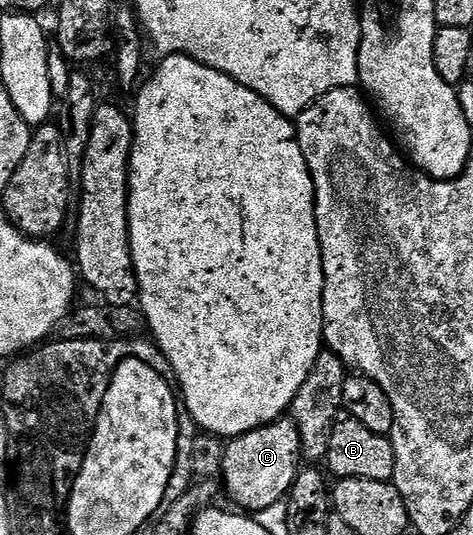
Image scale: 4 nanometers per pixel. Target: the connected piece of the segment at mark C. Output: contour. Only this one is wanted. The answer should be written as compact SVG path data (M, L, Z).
M285 416L231 439L224 447L222 468L222 486L224 482L233 507L244 512L259 512L285 501L302 469L300 433L295 420Z

